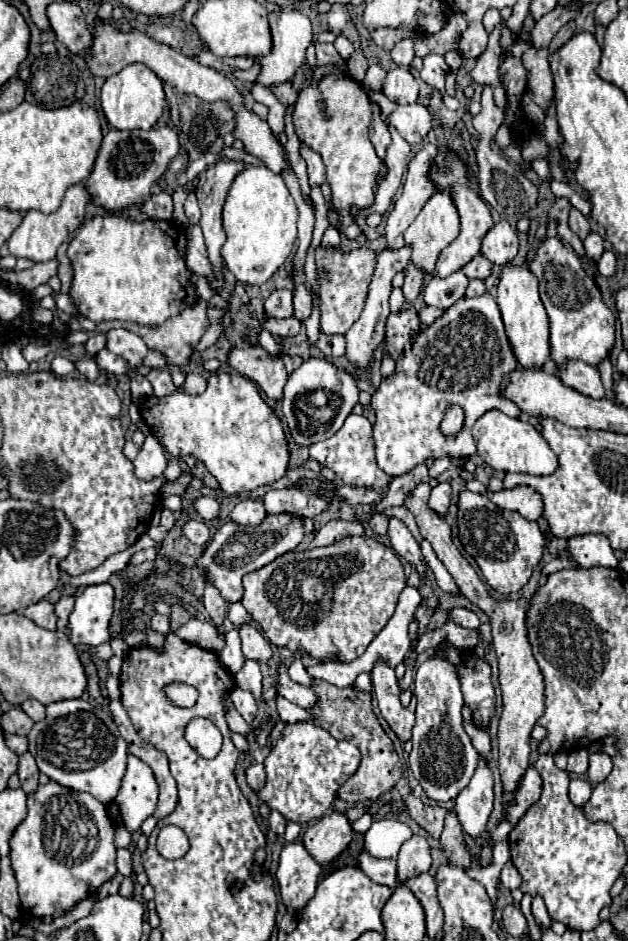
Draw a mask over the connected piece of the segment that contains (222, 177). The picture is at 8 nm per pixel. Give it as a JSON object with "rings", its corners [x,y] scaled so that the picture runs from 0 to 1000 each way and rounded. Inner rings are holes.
{"rings":[[[352,169],[346,171],[342,175],[330,177],[326,182],[326,190],[311,199],[311,207],[317,211],[317,220],[320,220],[320,243],[323,243],[323,252],[326,252],[326,260],[330,260],[330,273],[333,273],[333,279],[339,284],[339,294],[333,294],[333,303],[342,311],[352,309],[352,305],[358,303],[358,292],[355,292],[355,273],[349,269],[352,260],[358,258],[358,245],[355,245],[355,239],[352,239],[352,222],[355,222],[355,214],[358,214],[358,207],[374,190],[374,186],[387,180],[390,175],[387,173],[377,173],[377,171],[361,171],[361,169]]]}

